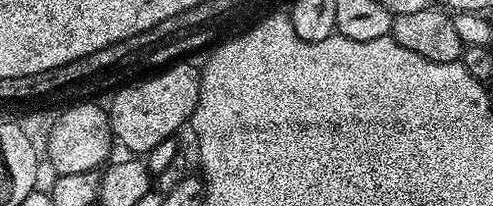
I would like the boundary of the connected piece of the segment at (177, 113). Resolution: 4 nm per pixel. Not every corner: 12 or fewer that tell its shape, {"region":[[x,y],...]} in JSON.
{"region":[[180,62],[132,82],[107,107],[136,156],[173,137],[198,102],[200,70]]}

